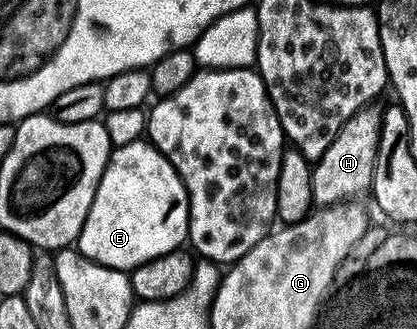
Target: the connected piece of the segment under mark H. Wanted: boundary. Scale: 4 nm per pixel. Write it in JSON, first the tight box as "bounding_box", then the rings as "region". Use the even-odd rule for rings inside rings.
{"bounding_box":[311,105,383,208],"region":[[[372,105],[363,107],[333,137],[333,145],[325,149],[321,158],[314,160],[311,169],[313,197],[320,208],[333,207],[337,203],[358,200],[359,195],[366,196],[371,189],[373,169],[377,161],[377,149],[381,141],[381,121],[383,107]]]}

